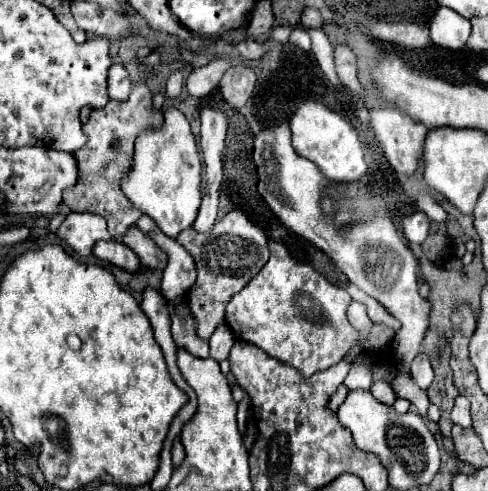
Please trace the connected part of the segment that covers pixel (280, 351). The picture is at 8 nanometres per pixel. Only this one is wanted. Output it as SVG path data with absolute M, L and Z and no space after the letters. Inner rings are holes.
M270 242L268 264L254 276L252 282L248 282L238 294L232 296L230 304L226 306L226 322L236 338L256 344L268 356L296 368L306 378L312 376L314 372L338 364L358 344L360 332L346 318L348 306L350 306L350 296L344 288L334 286L312 266L292 260L284 244Z

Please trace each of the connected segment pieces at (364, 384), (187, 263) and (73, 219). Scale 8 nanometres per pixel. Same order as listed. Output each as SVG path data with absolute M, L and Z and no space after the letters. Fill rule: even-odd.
M350 368L350 374L346 376L344 384L350 390L370 390L372 374L368 372L368 368Z
M142 216L136 226L150 236L158 248L162 248L168 254L168 264L164 268L161 280L161 290L165 298L172 302L179 296L184 296L192 284L196 282L196 264L188 250L184 250L180 244L174 242L174 238L168 238L160 232L160 228L154 224L152 218ZM172 276L172 280L170 280ZM170 282L174 286L170 286Z
M70 212L56 232L80 256L90 256L98 240L110 240L106 222L94 214Z

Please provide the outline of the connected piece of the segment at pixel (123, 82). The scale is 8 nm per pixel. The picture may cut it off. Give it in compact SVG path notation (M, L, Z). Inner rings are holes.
M112 64L108 70L108 94L112 100L126 100L130 94L130 76L122 64Z

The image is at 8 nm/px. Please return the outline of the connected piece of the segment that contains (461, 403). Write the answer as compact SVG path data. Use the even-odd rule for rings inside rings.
M462 394L456 398L450 416L452 416L452 422L458 424L458 426L462 426L462 428L468 428L468 426L472 424L472 418L470 418L470 404L468 404L468 400L466 400Z

